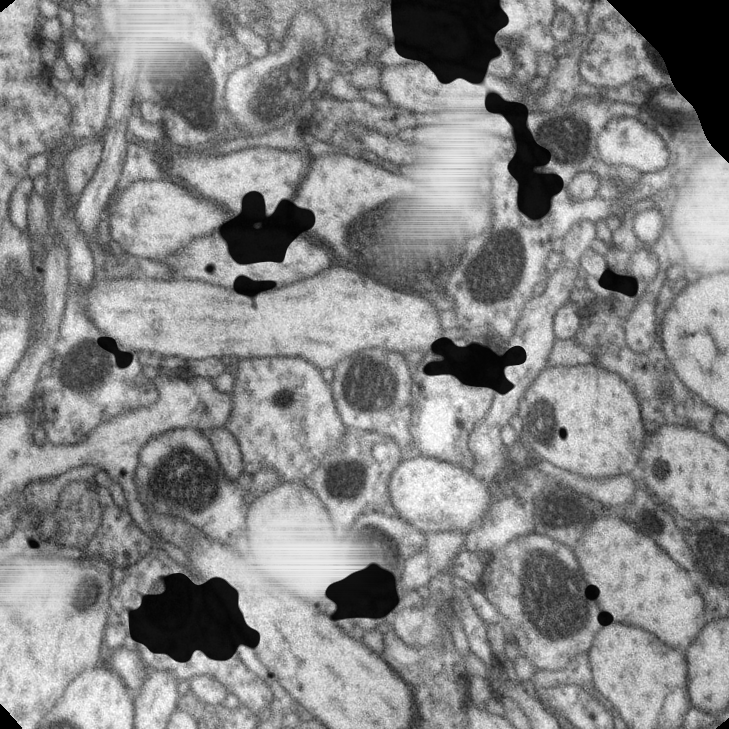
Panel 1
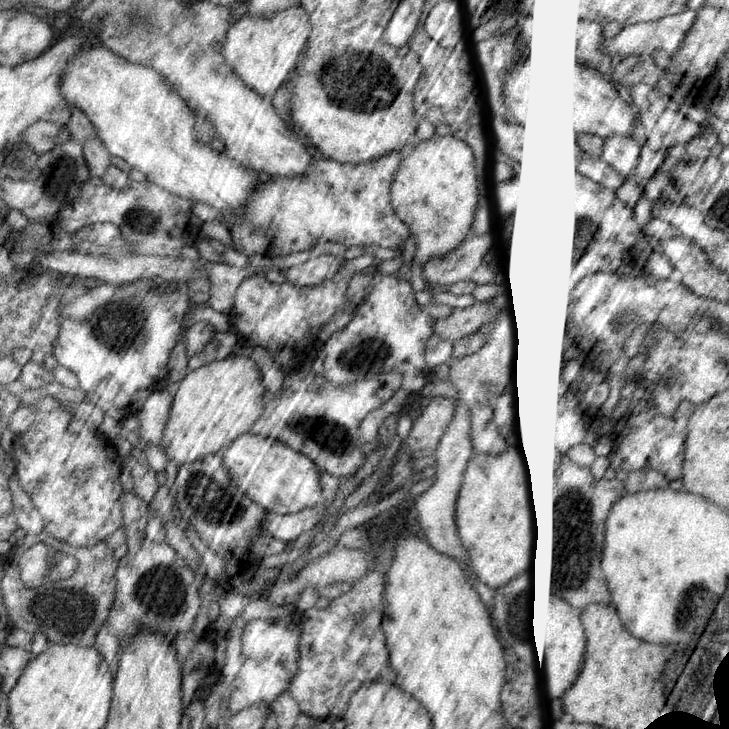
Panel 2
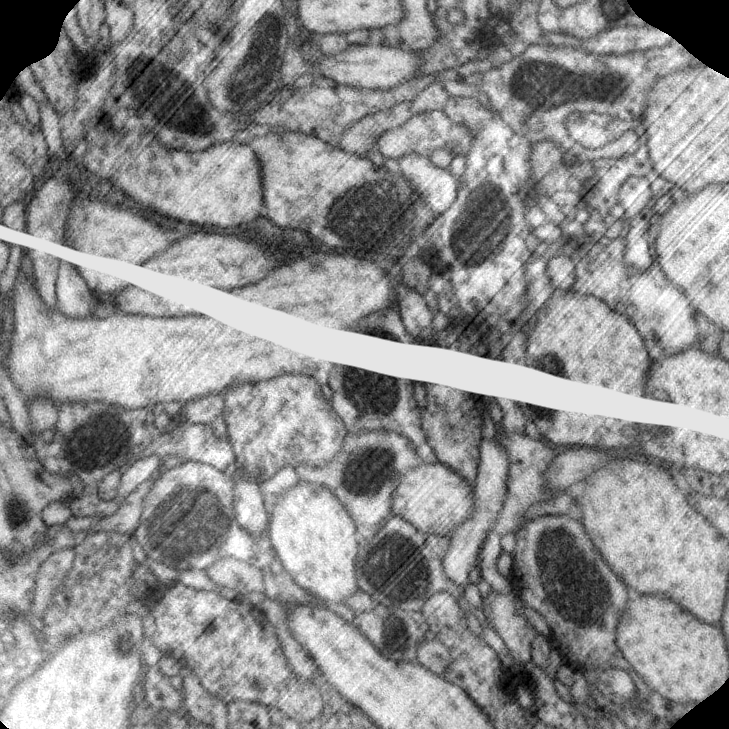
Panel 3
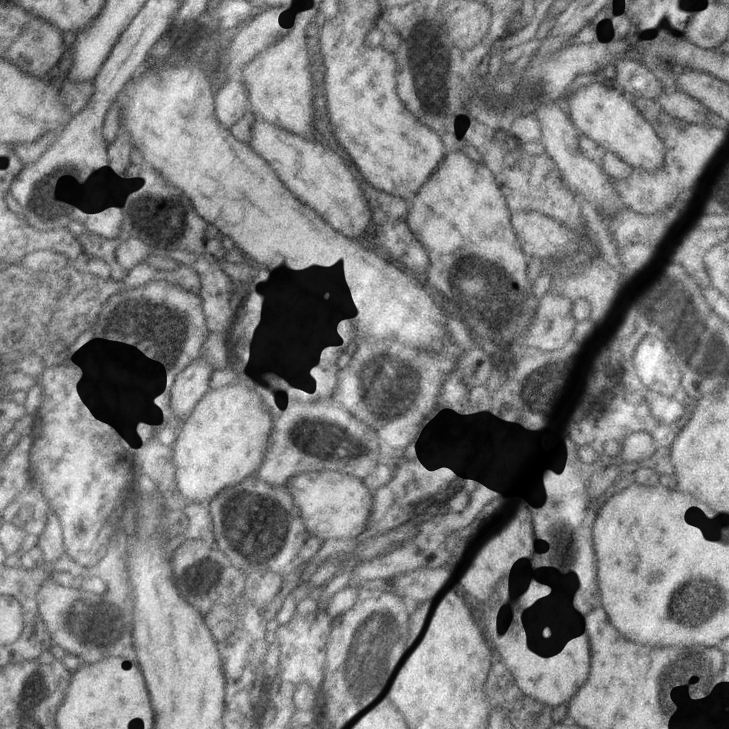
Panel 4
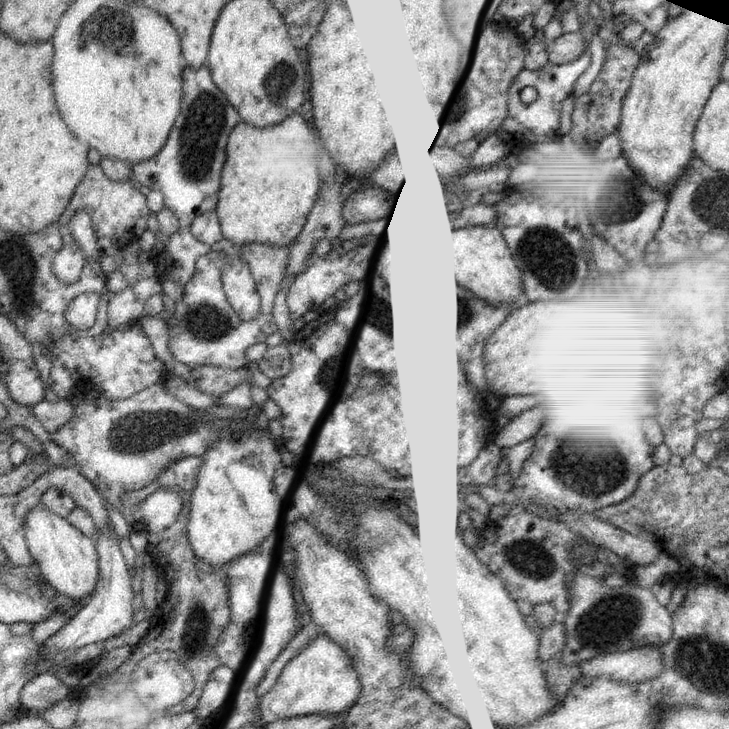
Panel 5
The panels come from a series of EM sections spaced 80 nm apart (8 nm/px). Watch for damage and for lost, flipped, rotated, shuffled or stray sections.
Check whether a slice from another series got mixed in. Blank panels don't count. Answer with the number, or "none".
none

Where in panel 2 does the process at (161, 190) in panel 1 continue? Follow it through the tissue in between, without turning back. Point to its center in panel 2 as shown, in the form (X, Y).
(261, 49)

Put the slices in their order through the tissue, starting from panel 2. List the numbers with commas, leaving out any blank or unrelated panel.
2, 5, 4, 3, 1

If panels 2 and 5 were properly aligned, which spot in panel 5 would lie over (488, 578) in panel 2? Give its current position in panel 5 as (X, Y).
(301, 133)

